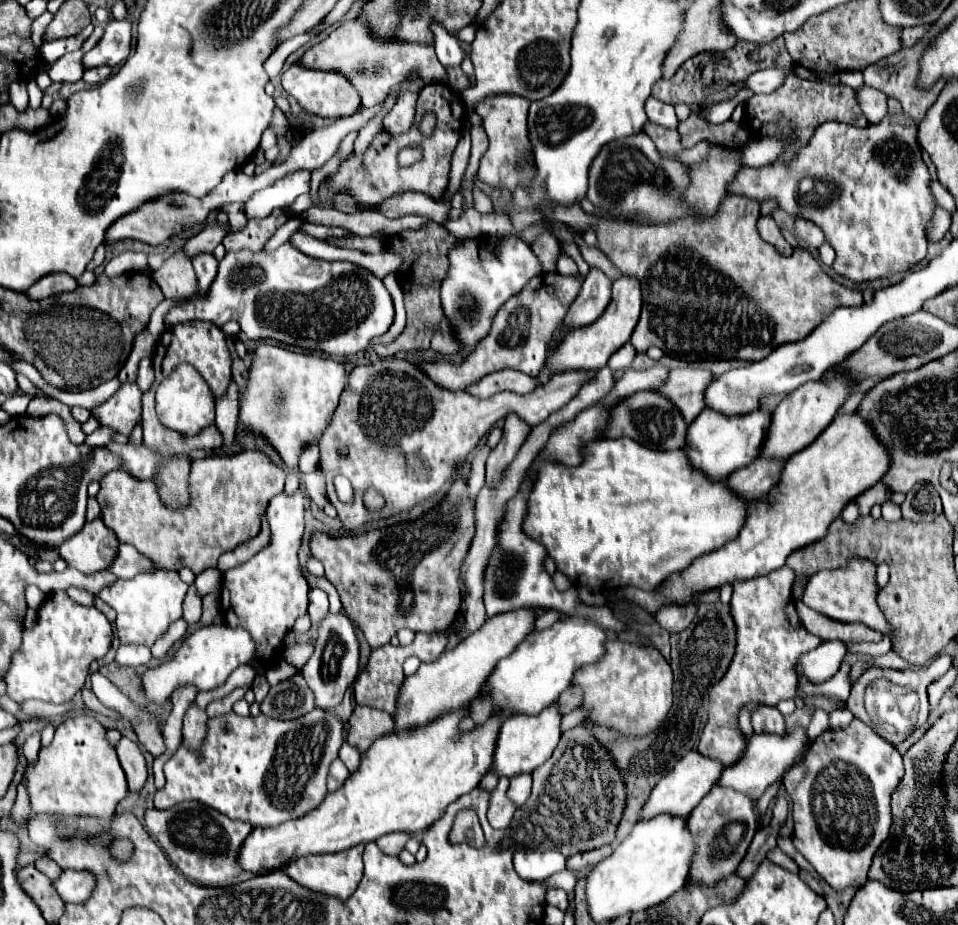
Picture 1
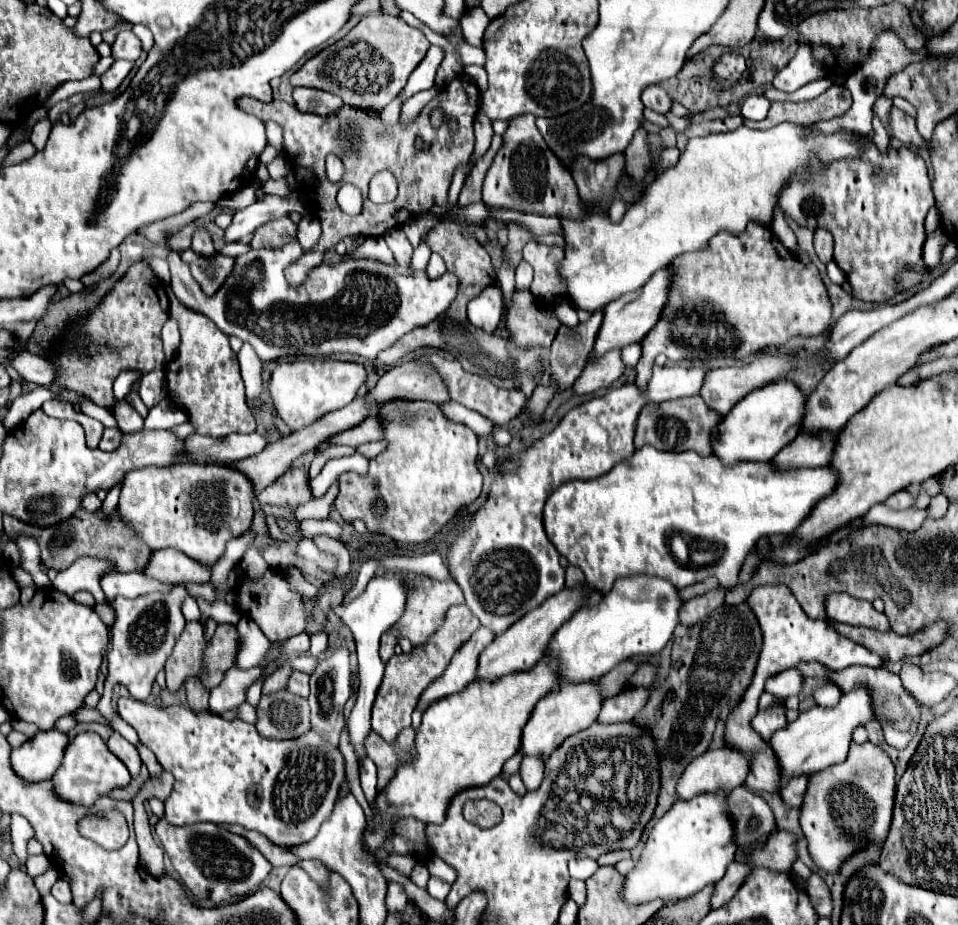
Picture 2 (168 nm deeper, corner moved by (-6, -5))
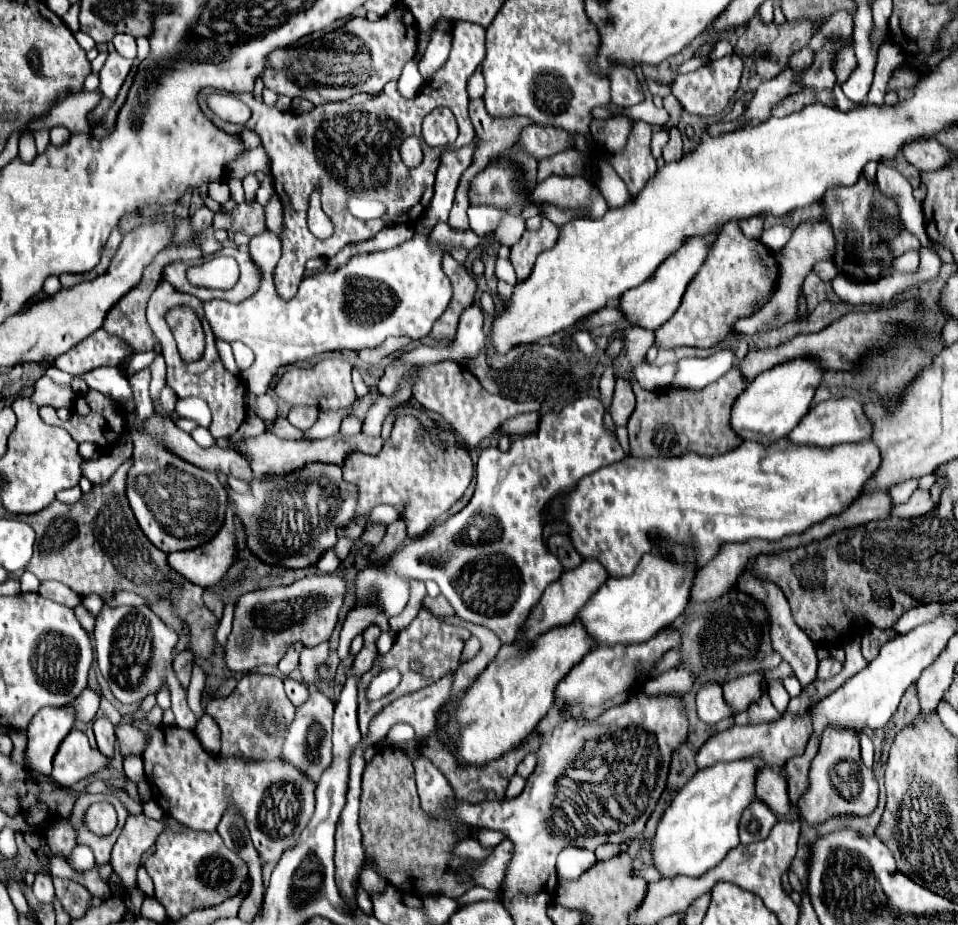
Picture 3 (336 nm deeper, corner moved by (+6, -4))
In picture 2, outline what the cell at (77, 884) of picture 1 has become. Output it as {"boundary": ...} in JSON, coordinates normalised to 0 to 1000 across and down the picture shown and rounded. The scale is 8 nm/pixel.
{"boundary":[[[62,950],[62,952],[55,957],[53,968],[55,968],[62,976],[68,976],[68,978],[72,978],[72,976],[76,974],[76,968],[74,968],[74,961],[72,961],[72,955],[66,952],[66,950]]]}

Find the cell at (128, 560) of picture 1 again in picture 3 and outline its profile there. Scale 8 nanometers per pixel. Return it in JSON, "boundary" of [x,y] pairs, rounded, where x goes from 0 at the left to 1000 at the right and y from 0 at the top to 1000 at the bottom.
{"boundary":[[[237,549],[235,564],[220,582],[220,586],[214,586],[212,590],[206,590],[204,595],[189,595],[176,599],[176,610],[181,616],[185,616],[189,623],[193,623],[197,629],[204,629],[206,634],[224,634],[237,614],[241,612],[245,601],[245,566],[243,566],[243,551]]]}

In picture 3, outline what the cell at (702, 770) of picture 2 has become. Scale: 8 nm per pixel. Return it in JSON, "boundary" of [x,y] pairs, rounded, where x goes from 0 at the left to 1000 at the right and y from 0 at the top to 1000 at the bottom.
{"boundary":[[[819,770],[813,778],[809,781],[796,781],[796,783],[782,783],[782,785],[763,785],[746,796],[740,798],[738,804],[728,815],[728,826],[730,830],[744,828],[746,824],[765,824],[771,819],[780,819],[786,815],[796,815],[805,828],[809,826],[819,826],[824,819],[838,815],[842,802],[847,798],[847,776],[842,770],[836,770],[832,774]]]}

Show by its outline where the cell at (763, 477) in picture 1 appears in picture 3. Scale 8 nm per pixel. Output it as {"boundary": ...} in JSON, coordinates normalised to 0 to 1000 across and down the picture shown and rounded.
{"boundary":[[[867,430],[861,435],[855,435],[844,443],[842,450],[826,465],[824,476],[830,480],[853,480],[859,484],[880,480],[880,478],[899,478],[905,476],[911,467],[911,456],[903,448],[899,435],[890,430]]]}

